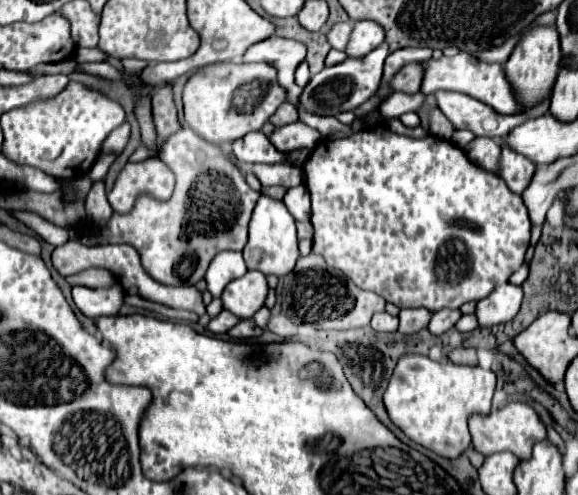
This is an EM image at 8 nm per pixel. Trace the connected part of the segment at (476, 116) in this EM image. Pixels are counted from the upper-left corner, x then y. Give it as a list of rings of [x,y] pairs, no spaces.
[[[437,91],[433,93],[437,99],[437,107],[443,111],[443,115],[453,123],[455,129],[469,129],[475,135],[483,137],[493,137],[499,139],[503,133],[509,133],[513,125],[521,125],[525,119],[539,117],[541,115],[541,105],[527,111],[527,113],[517,113],[517,115],[501,115],[489,105],[463,95],[455,91]]]

